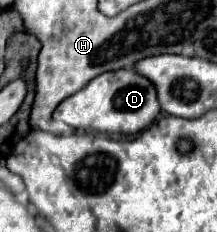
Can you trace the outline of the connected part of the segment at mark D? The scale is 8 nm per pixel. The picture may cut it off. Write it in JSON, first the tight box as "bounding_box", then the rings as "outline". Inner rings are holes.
{"bounding_box":[52,69,160,135],"outline":[[[120,69],[116,73],[102,73],[94,77],[84,89],[76,91],[52,113],[56,121],[64,121],[74,129],[94,129],[98,133],[122,133],[134,135],[148,127],[160,111],[154,85],[132,69]]]}

